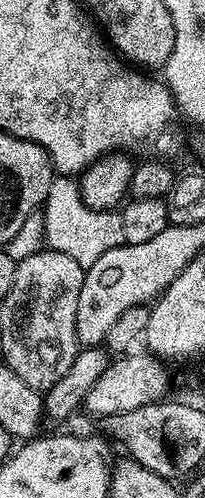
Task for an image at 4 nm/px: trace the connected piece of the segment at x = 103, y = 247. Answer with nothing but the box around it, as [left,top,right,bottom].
[42,175,125,269]

